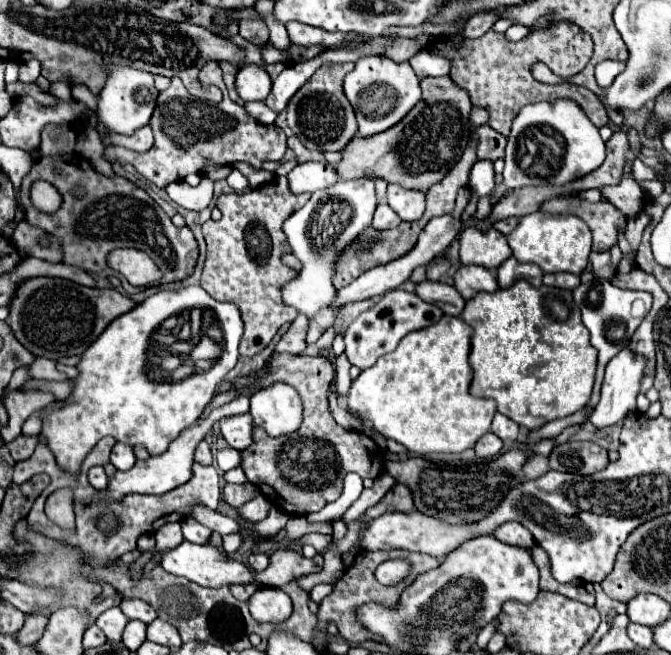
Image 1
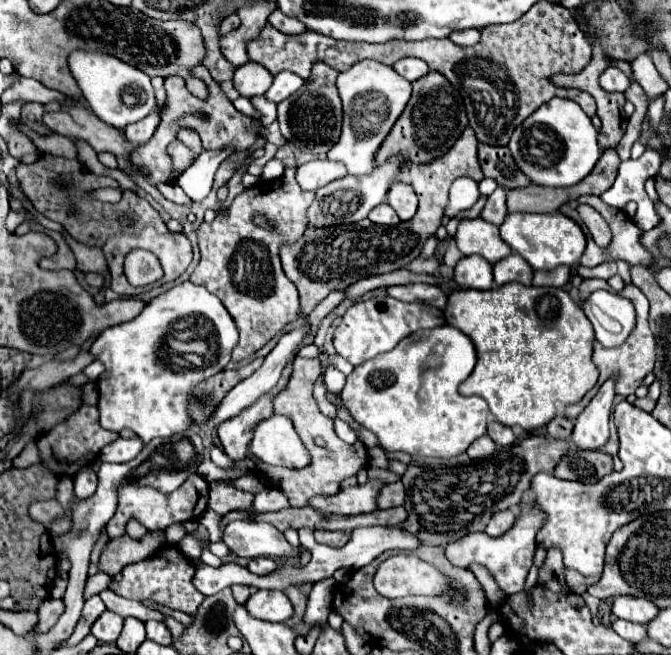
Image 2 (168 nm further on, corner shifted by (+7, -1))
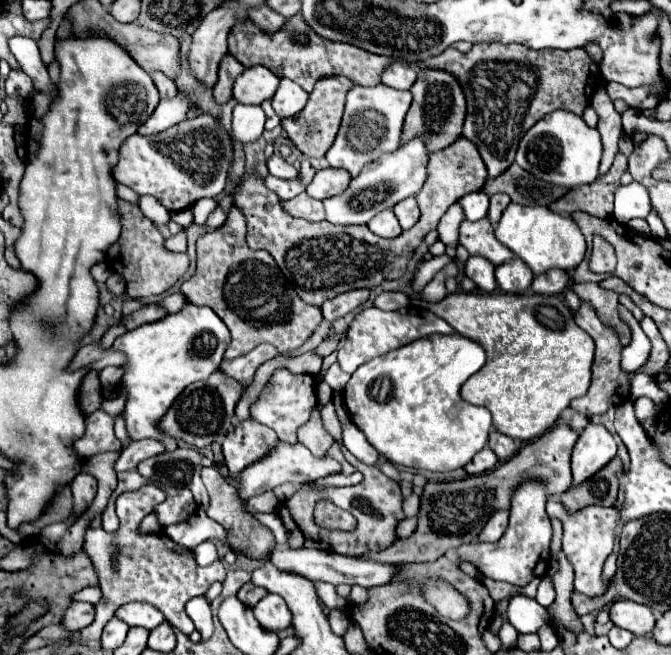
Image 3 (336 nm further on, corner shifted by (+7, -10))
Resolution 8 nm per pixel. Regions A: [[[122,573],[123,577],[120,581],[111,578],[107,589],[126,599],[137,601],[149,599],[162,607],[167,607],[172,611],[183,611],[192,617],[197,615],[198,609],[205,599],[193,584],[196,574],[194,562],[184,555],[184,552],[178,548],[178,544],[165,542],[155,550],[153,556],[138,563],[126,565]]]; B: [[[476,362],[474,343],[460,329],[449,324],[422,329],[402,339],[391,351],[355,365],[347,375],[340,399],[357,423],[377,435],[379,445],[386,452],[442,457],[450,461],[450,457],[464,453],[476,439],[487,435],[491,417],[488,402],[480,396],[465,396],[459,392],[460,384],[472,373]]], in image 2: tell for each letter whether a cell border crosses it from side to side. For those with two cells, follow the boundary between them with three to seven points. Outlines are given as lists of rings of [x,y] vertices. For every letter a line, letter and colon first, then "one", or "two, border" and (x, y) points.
A: one
B: one

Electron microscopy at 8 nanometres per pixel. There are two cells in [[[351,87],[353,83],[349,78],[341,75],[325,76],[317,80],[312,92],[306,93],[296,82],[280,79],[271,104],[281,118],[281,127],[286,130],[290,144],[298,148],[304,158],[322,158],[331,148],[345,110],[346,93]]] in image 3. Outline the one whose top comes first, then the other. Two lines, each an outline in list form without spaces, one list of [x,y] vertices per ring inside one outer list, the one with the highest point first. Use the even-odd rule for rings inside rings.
[[[341,75],[318,79],[314,89],[309,93],[306,106],[296,116],[281,119],[281,127],[286,130],[290,144],[298,148],[304,158],[322,158],[331,148],[345,110],[346,93],[351,87],[353,83],[350,79]]]
[[[280,79],[272,107],[281,119],[296,116],[307,104],[309,93],[306,93],[299,84],[290,79]]]

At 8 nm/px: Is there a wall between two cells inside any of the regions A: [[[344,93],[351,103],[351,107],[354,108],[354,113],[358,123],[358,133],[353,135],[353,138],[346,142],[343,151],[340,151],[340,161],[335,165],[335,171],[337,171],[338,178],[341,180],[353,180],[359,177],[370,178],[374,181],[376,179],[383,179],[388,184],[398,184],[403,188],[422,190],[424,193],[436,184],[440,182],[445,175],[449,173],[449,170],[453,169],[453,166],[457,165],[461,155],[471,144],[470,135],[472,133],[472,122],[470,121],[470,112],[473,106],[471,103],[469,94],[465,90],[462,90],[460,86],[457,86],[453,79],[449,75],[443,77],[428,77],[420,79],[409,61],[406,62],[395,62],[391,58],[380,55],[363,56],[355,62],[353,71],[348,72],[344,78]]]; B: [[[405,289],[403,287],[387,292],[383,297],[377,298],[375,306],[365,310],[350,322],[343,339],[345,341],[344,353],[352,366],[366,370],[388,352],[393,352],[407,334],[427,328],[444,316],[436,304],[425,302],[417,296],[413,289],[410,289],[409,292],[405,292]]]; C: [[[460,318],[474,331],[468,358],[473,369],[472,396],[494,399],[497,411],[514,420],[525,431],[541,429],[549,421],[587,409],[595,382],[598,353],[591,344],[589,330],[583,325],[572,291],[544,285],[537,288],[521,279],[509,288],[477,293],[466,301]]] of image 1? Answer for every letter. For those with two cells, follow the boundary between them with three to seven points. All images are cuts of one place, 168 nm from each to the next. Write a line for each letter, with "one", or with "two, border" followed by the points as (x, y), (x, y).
A: two, border (420, 79), (421, 98), (405, 115), (383, 131), (366, 136), (357, 134)
B: one
C: one

